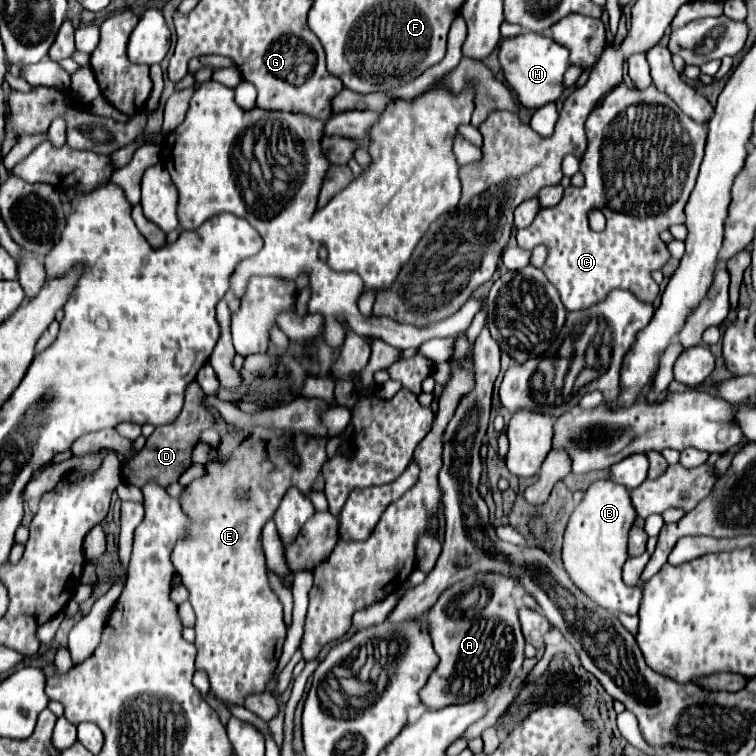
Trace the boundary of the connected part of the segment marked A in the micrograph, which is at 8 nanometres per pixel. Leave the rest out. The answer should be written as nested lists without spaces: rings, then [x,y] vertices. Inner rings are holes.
[[[478,573],[446,589],[430,609],[428,625],[440,663],[420,691],[420,699],[428,709],[474,701],[482,697],[482,693],[492,693],[508,675],[510,681],[516,677],[518,667],[514,665],[514,645],[522,633],[516,605],[512,601],[514,587],[516,579]]]

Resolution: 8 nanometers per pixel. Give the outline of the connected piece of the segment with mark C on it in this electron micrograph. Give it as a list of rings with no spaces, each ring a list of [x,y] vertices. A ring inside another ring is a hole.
[[[618,85],[612,89],[600,105],[586,119],[588,149],[580,161],[580,171],[586,177],[582,189],[568,187],[558,205],[540,209],[528,229],[518,231],[518,245],[532,251],[536,245],[546,245],[548,257],[542,267],[548,281],[560,291],[566,311],[586,309],[596,301],[602,301],[612,289],[632,291],[646,303],[654,303],[658,297],[658,285],[652,279],[652,271],[662,269],[670,259],[670,253],[658,233],[672,225],[684,223],[684,205],[696,185],[698,167],[704,157],[706,125],[698,125],[676,107],[676,103],[660,93],[654,85],[640,91]],[[598,207],[608,223],[606,229],[596,233],[588,225],[588,211]]]

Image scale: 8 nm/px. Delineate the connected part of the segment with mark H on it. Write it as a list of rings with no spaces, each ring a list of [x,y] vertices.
[[[524,31],[522,35],[502,41],[498,59],[508,85],[516,91],[518,101],[528,109],[538,109],[550,101],[558,101],[562,95],[562,77],[568,69],[568,49],[558,45],[552,37]]]

